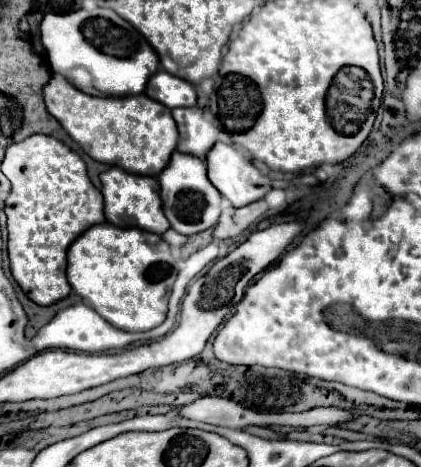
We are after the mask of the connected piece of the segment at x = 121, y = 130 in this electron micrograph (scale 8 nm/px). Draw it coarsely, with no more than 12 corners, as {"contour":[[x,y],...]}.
{"contour":[[54,73],[48,113],[94,161],[156,177],[176,151],[170,109],[92,97]]}

